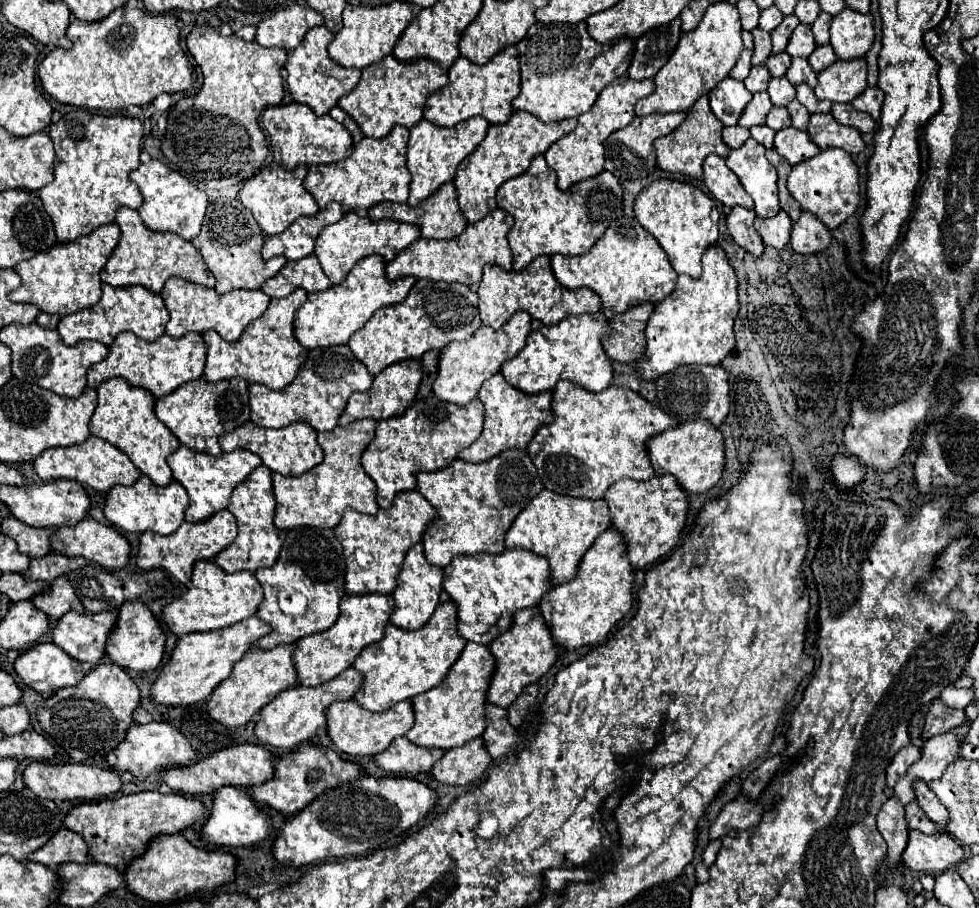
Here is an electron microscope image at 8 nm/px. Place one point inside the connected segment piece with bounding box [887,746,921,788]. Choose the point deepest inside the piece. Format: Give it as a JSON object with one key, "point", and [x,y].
{"point":[906,756]}

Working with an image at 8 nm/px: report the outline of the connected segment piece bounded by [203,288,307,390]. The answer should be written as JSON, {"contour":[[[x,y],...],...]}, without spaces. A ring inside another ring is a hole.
{"contour":[[[303,288],[291,292],[287,298],[273,298],[267,312],[253,320],[239,342],[221,340],[215,330],[203,334],[207,346],[207,364],[205,364],[205,378],[209,382],[217,382],[223,378],[243,378],[249,384],[265,384],[271,390],[281,390],[293,382],[297,370],[303,366],[307,358],[307,350],[293,336],[293,318],[299,306],[307,300],[307,292]]]}

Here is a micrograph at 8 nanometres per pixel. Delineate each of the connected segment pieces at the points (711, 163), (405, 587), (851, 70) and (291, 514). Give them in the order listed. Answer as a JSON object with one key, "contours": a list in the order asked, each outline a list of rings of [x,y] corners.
{"contours":[[[[709,154],[703,160],[703,182],[709,188],[709,192],[725,206],[743,206],[753,208],[751,196],[745,192],[737,176],[727,168],[725,158],[717,154]]],[[[415,544],[407,552],[403,568],[397,576],[397,588],[391,594],[395,604],[393,604],[393,612],[389,616],[389,622],[395,624],[397,628],[403,628],[403,630],[419,630],[423,624],[427,624],[427,620],[431,618],[431,614],[435,612],[435,608],[439,604],[441,582],[443,582],[443,568],[429,564],[423,554],[423,544]]],[[[863,58],[837,60],[817,74],[815,96],[831,102],[851,102],[867,88],[867,64]]],[[[365,418],[351,422],[347,426],[337,426],[331,432],[321,432],[317,436],[325,458],[313,470],[301,474],[299,478],[285,478],[273,474],[273,490],[277,498],[275,526],[281,530],[291,530],[299,526],[311,528],[335,528],[347,508],[353,508],[361,514],[375,514],[375,482],[365,474],[361,466],[361,454],[375,436],[375,420]]]]}

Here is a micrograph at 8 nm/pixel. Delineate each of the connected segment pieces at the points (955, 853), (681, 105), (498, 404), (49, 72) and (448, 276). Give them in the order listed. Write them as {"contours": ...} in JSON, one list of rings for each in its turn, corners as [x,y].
{"contours":[[[[909,830],[909,842],[901,860],[909,870],[939,874],[963,860],[963,848],[947,832],[929,836],[919,830]]],[[[717,2],[709,6],[699,26],[681,36],[671,60],[659,70],[659,76],[653,78],[657,86],[655,92],[635,104],[635,116],[687,112],[699,96],[709,94],[723,78],[729,76],[741,50],[743,40],[737,8],[729,2]]],[[[495,374],[489,380],[483,382],[477,398],[485,406],[485,426],[481,436],[467,446],[465,450],[459,452],[459,458],[465,462],[485,462],[493,456],[497,456],[503,450],[519,448],[525,450],[529,440],[535,436],[537,428],[541,424],[547,424],[551,420],[551,392],[539,392],[539,394],[523,394],[511,384],[505,382],[503,374]]],[[[121,6],[119,10],[111,12],[105,20],[99,22],[85,24],[81,20],[71,20],[65,36],[73,42],[73,48],[51,50],[41,60],[37,72],[41,88],[61,104],[115,112],[115,110],[125,110],[129,106],[151,104],[155,96],[163,92],[167,94],[185,92],[195,84],[195,70],[179,46],[179,28],[177,28],[177,18],[173,14],[149,14],[139,8]]],[[[493,212],[487,214],[483,220],[479,220],[477,224],[469,224],[463,234],[455,240],[415,240],[411,246],[407,246],[403,252],[399,252],[399,256],[395,256],[395,260],[391,260],[385,268],[387,278],[389,280],[397,280],[397,278],[405,278],[405,276],[413,276],[417,280],[421,278],[429,278],[429,280],[445,280],[445,282],[461,282],[461,284],[475,284],[481,280],[481,270],[485,264],[497,264],[501,268],[511,270],[511,248],[507,242],[507,232],[509,232],[509,224],[505,220],[503,214]]]]}

